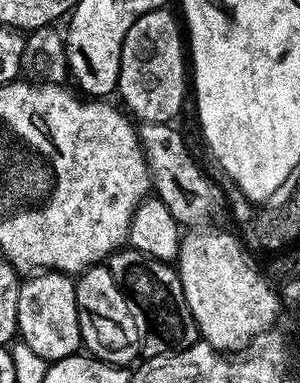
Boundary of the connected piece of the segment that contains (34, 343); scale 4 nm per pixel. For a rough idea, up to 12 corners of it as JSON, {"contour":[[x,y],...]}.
{"contour":[[45,270],[18,294],[19,339],[38,358],[81,351],[76,280]]}

